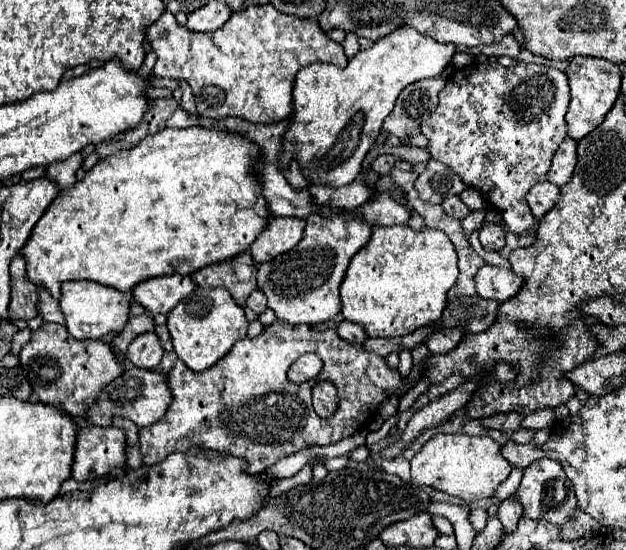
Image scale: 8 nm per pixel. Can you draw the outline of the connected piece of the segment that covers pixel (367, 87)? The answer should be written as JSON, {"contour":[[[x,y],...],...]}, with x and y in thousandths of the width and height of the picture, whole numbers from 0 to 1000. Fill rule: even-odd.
{"contour":[[[641,49],[599,75],[596,85],[573,93],[551,125],[529,115],[500,115],[478,125],[468,155],[468,209],[446,285],[449,304],[474,293],[497,333],[503,333],[503,322],[510,336],[529,340],[564,333],[634,173],[663,147],[704,136],[724,96],[727,82],[698,78],[657,49]]]}

